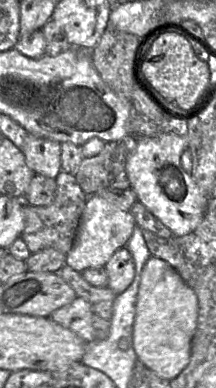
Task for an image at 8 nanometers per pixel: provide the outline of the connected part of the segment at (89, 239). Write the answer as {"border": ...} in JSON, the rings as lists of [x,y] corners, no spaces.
{"border":[[[97,195],[88,196],[72,249],[66,256],[66,264],[80,273],[88,268],[105,267],[112,255],[126,246],[135,226],[130,211],[125,211]]]}

